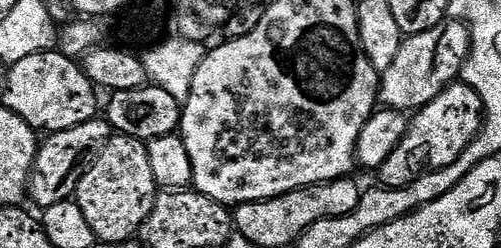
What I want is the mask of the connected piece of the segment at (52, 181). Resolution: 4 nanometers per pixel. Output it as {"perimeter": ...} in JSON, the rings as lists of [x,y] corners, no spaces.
{"perimeter":[[[99,116],[89,119],[85,124],[77,124],[77,128],[47,134],[38,147],[35,165],[31,167],[31,176],[27,180],[29,198],[32,198],[39,208],[68,201],[74,195],[83,173],[94,164],[95,157],[112,137],[111,125]]]}

